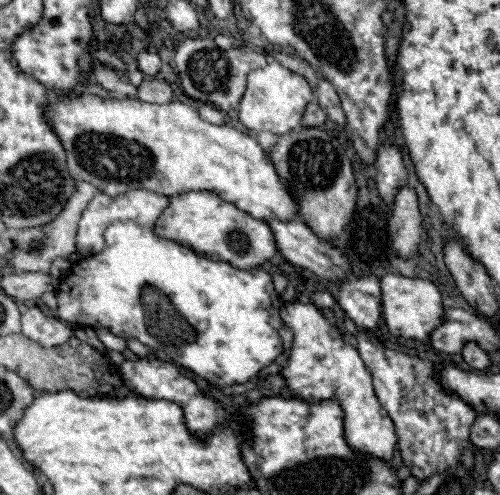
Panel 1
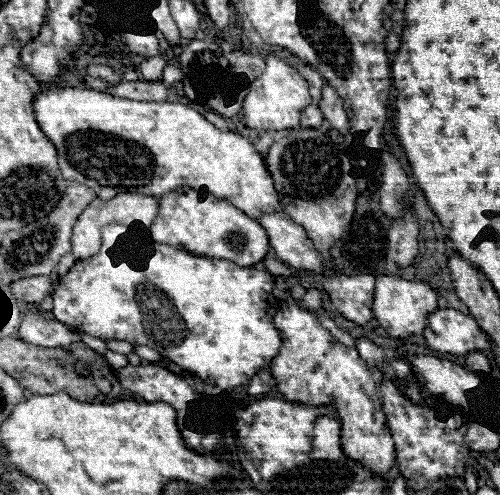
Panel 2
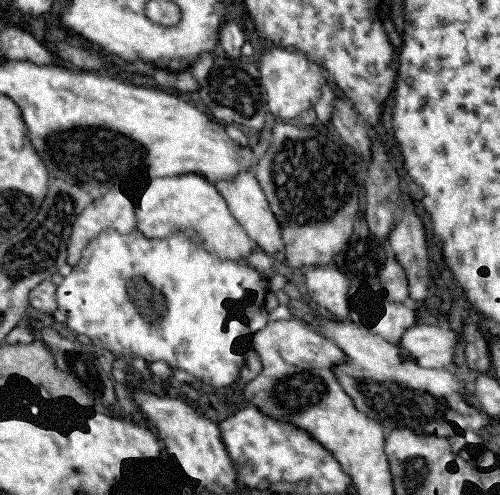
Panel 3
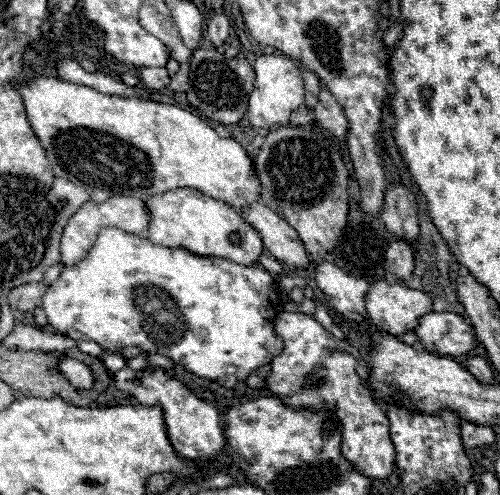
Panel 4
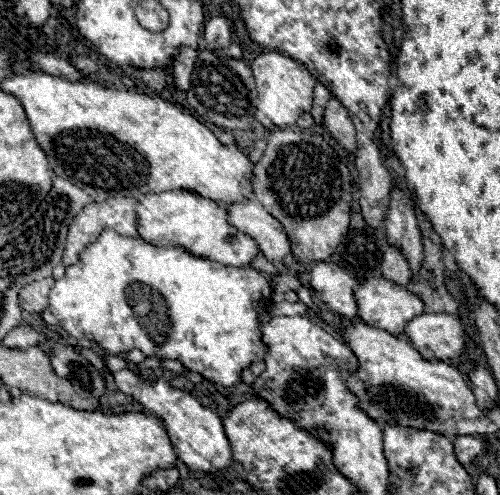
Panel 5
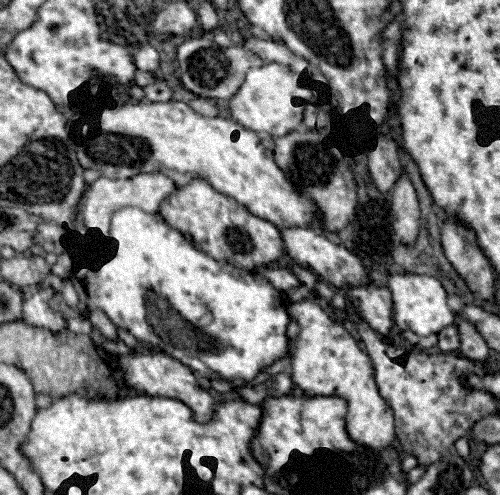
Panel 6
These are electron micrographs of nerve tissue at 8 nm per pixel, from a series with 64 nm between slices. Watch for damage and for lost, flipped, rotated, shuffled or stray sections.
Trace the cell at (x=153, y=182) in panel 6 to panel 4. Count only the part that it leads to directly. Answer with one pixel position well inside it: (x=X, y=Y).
(x=130, y=214)

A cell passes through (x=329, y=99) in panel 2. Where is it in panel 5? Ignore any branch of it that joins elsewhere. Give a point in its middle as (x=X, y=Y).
(x=339, y=124)

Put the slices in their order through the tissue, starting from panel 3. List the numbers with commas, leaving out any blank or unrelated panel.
3, 5, 4, 2, 1, 6

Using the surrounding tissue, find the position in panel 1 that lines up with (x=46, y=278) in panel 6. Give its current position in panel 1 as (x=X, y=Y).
(x=41, y=290)

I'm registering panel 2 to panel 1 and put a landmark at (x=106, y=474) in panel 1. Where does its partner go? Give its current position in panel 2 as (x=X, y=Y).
(x=106, y=474)

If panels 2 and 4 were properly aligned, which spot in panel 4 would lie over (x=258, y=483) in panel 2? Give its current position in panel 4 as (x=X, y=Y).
(x=256, y=480)

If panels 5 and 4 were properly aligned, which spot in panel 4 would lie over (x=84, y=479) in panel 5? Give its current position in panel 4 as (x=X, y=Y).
(x=81, y=478)

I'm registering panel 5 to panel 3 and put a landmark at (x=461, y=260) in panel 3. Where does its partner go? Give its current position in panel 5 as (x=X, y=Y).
(x=456, y=254)

